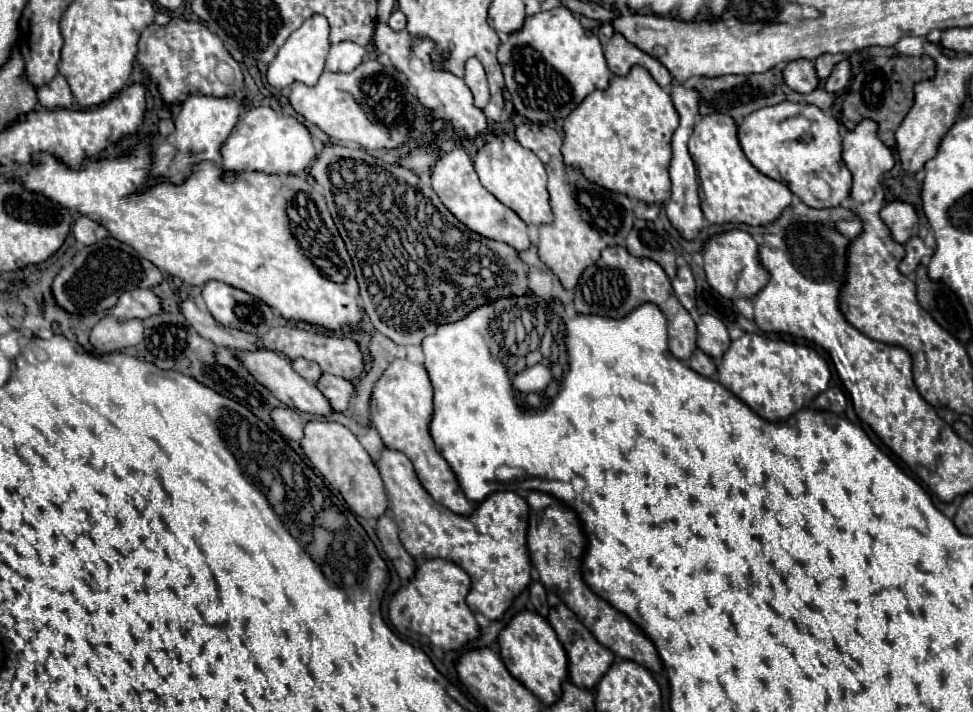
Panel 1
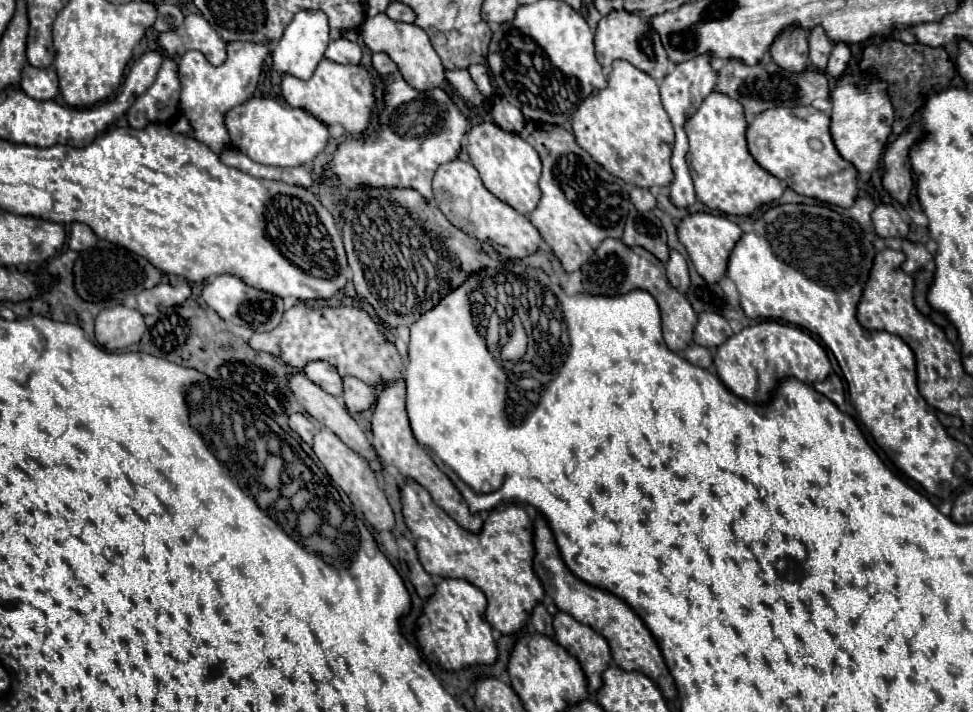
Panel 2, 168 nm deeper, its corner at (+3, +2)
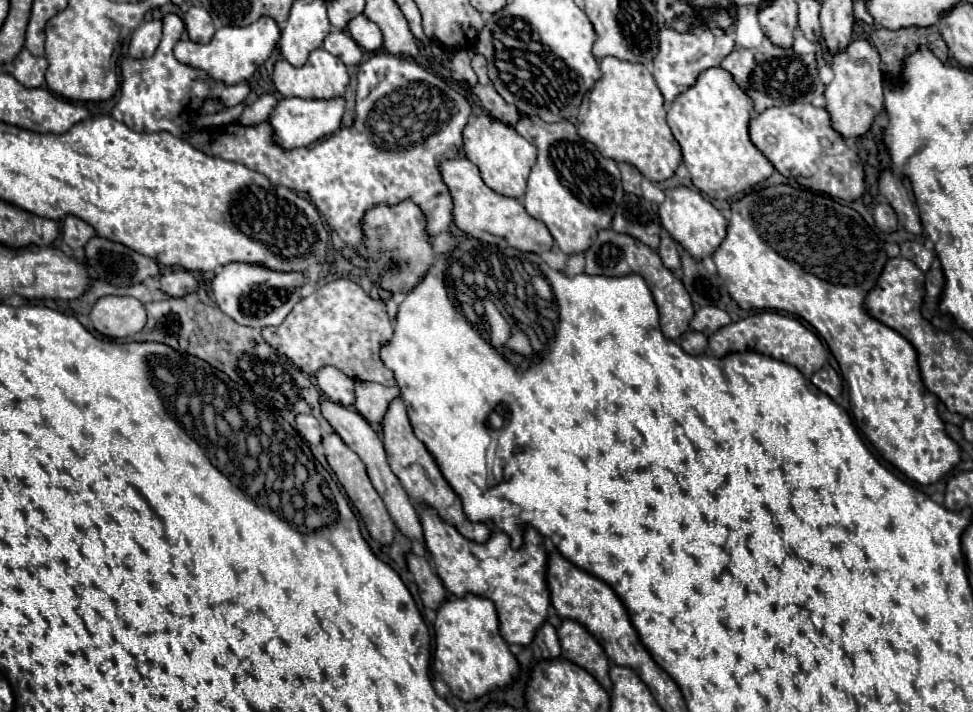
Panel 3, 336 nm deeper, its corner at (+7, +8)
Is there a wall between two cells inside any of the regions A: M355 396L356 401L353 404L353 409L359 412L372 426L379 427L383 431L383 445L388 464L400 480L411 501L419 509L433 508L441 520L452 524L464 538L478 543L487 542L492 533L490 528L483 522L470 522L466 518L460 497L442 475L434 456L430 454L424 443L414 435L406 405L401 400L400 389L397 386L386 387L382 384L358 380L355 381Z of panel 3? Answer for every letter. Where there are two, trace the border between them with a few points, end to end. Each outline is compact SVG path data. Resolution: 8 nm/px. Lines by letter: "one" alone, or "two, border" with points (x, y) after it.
A: two, border (400, 398), (397, 397), (389, 405), (379, 427)

